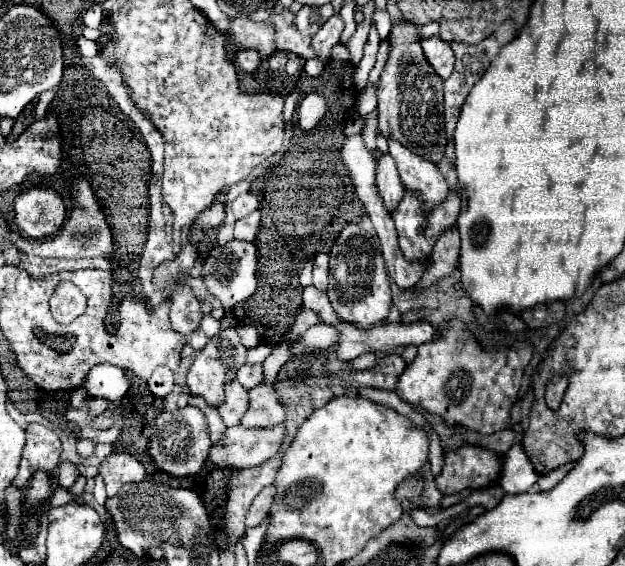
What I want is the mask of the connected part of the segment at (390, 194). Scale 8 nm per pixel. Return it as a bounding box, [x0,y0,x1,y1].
[376,153,404,213]

